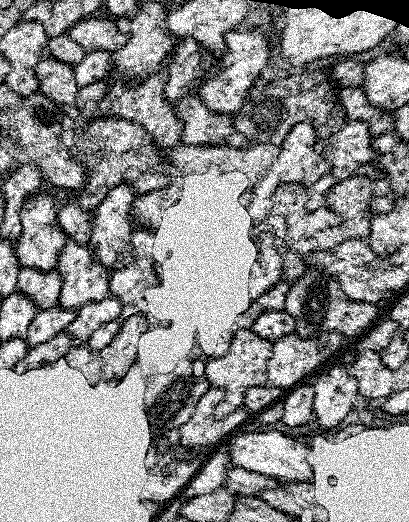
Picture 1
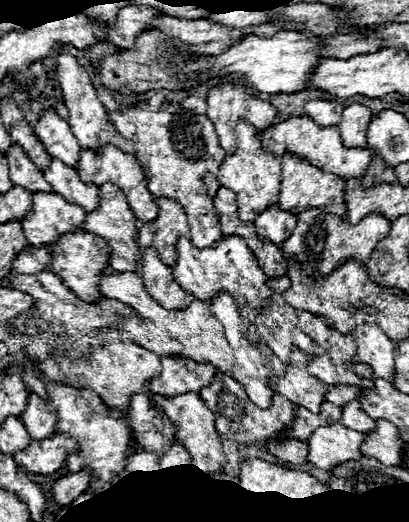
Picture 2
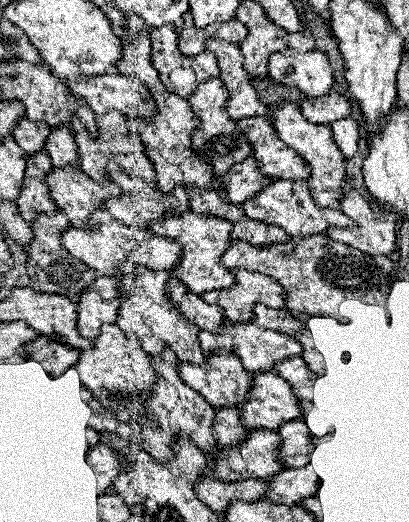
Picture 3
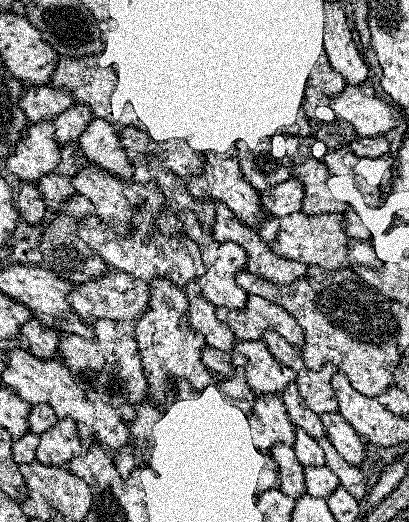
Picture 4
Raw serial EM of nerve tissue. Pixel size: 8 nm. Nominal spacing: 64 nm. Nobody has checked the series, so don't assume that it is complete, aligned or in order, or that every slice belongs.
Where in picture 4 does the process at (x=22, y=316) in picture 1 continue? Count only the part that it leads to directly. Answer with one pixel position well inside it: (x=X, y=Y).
(x=321, y=482)

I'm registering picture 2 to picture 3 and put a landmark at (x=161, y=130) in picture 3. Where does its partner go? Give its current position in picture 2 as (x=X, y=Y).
(x=334, y=291)

